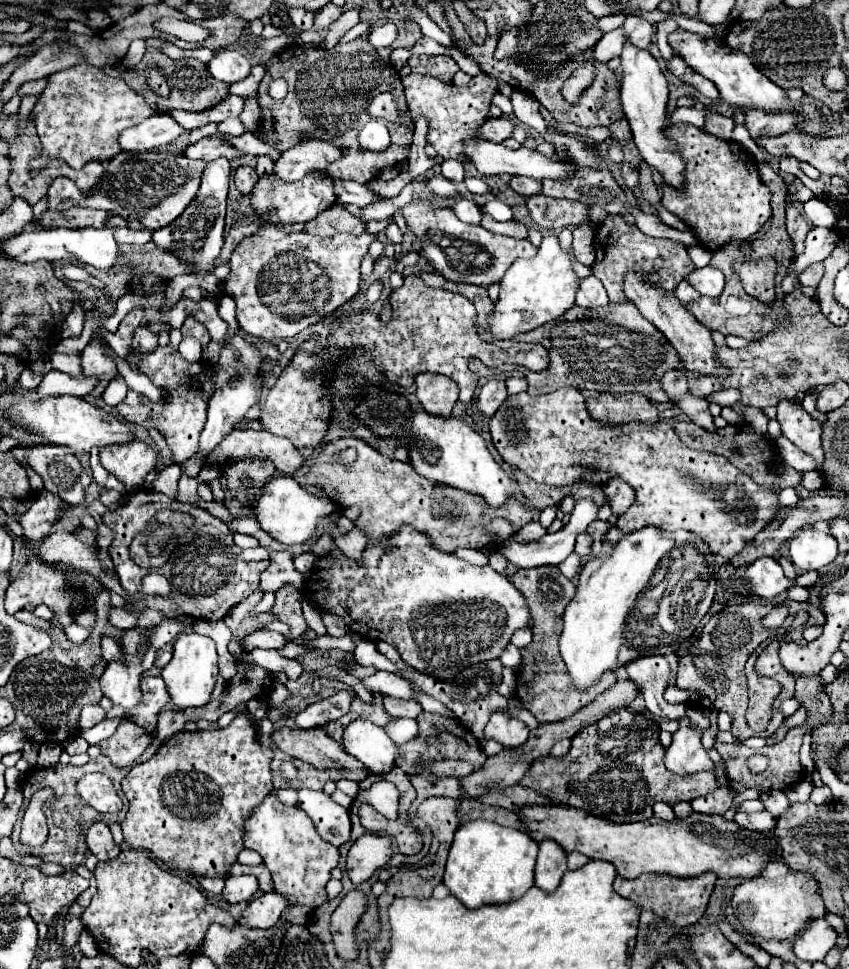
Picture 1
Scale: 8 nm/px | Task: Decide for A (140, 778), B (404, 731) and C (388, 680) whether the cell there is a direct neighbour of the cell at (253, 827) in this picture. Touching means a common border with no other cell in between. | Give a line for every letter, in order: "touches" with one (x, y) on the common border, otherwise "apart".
A: touches (249, 818)
B: apart
C: apart

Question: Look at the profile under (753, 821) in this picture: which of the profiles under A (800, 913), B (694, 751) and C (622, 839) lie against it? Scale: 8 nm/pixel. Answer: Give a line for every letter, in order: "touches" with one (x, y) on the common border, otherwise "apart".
A: apart
B: apart
C: touches (751, 829)

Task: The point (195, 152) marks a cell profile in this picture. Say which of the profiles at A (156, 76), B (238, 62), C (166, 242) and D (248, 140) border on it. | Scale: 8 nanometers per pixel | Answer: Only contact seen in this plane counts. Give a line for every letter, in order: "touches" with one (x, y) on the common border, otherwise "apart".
A: apart
B: apart
C: touches (218, 157)
D: touches (229, 144)

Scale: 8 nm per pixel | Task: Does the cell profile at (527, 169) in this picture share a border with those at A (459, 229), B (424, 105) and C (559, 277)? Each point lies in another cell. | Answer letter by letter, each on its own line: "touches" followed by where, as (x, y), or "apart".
A: apart
B: touches (462, 146)
C: apart

